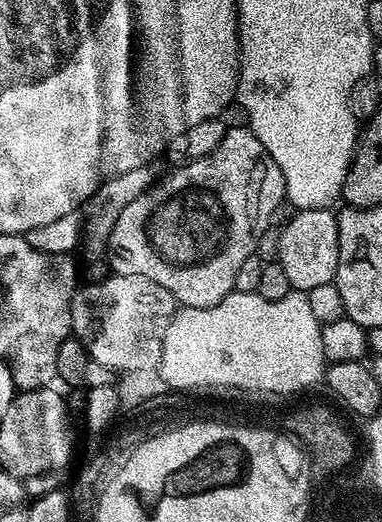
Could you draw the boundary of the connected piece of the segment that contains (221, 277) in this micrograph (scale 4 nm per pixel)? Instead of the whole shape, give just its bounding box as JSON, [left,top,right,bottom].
[105,124,284,308]

